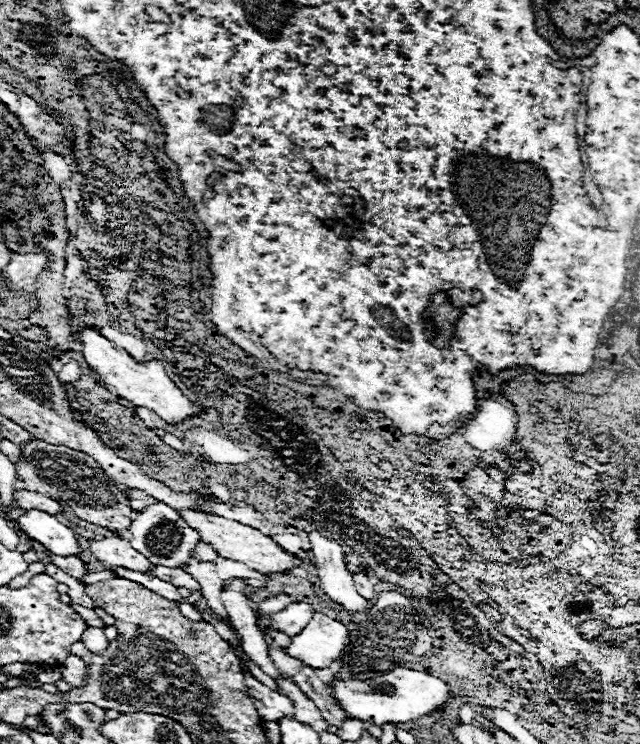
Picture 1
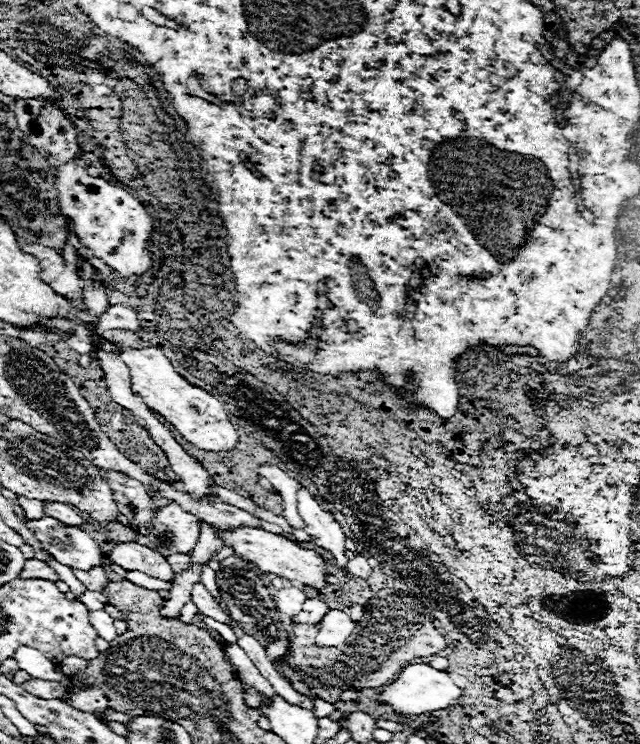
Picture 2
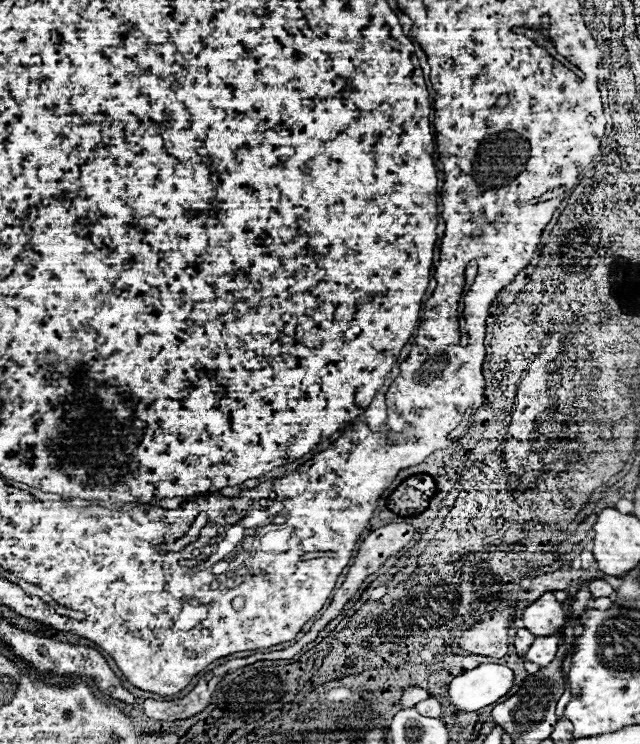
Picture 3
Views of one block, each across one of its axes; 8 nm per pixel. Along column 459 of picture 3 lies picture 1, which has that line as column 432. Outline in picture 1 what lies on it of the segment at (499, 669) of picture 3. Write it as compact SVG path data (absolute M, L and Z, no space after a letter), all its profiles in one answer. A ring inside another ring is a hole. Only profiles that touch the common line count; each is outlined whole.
M394 668L388 672L374 672L372 676L364 678L352 678L352 680L342 680L334 678L328 682L332 688L332 696L340 704L340 708L354 720L368 722L372 726L382 726L382 724L398 724L398 722L410 722L416 720L424 714L430 714L436 710L442 702L448 698L448 686L422 670L410 670L410 668Z

